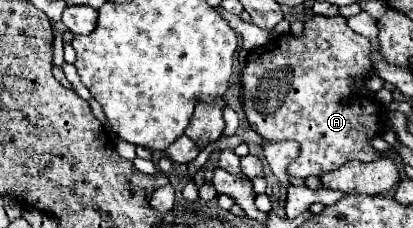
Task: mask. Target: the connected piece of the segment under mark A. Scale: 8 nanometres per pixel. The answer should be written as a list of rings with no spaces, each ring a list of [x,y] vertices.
[[[312,16],[304,22],[304,32],[302,34],[280,34],[276,38],[272,38],[274,42],[270,44],[264,44],[252,52],[248,52],[248,58],[246,58],[246,66],[242,70],[242,108],[244,108],[244,114],[246,114],[246,120],[250,122],[252,130],[256,130],[260,136],[264,136],[266,140],[296,140],[300,142],[300,156],[290,164],[288,168],[288,174],[294,176],[294,178],[308,178],[308,176],[322,176],[326,172],[332,172],[332,170],[338,170],[342,164],[350,162],[350,160],[358,160],[358,162],[374,162],[378,160],[382,154],[372,146],[372,140],[386,128],[386,122],[388,122],[388,116],[386,116],[386,108],[376,100],[376,98],[368,98],[364,96],[358,86],[356,86],[356,78],[368,78],[370,72],[374,70],[374,62],[372,62],[372,42],[370,38],[362,36],[362,34],[356,34],[354,30],[348,28],[346,24],[346,18],[342,16],[332,16],[332,18],[326,18],[326,16]]]

